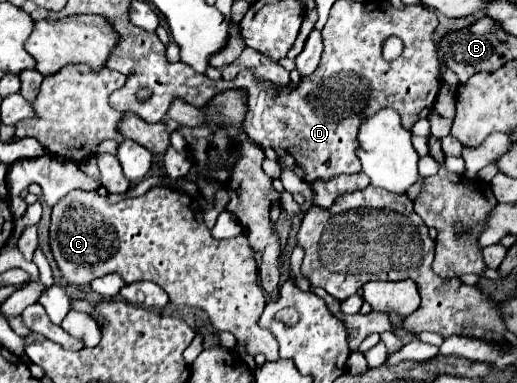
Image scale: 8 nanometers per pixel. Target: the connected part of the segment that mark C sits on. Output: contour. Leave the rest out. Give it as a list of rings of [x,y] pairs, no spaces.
[[[153,186],[143,196],[123,198],[121,202],[111,204],[99,192],[73,190],[53,206],[49,236],[51,252],[67,282],[89,284],[97,276],[111,272],[117,272],[123,280],[155,282],[167,292],[171,304],[201,308],[209,314],[217,332],[229,330],[237,340],[247,342],[251,356],[265,354],[267,360],[279,360],[277,338],[259,326],[259,316],[265,308],[265,296],[257,282],[257,264],[249,240],[245,236],[213,240],[209,228],[203,222],[201,202],[197,198],[165,186]]]

